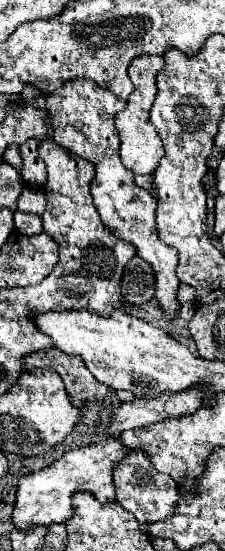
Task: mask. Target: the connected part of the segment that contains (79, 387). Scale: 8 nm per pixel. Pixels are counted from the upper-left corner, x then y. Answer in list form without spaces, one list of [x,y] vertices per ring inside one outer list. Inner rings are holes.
[[[48,349],[48,351],[34,353],[34,355],[26,357],[24,361],[30,369],[40,367],[40,369],[56,371],[64,381],[70,401],[78,409],[86,407],[88,403],[104,401],[106,399],[104,395],[108,395],[108,387],[98,383],[94,379],[94,375],[90,375],[88,367],[82,363],[82,359],[78,359],[76,355],[66,355],[64,351]]]

